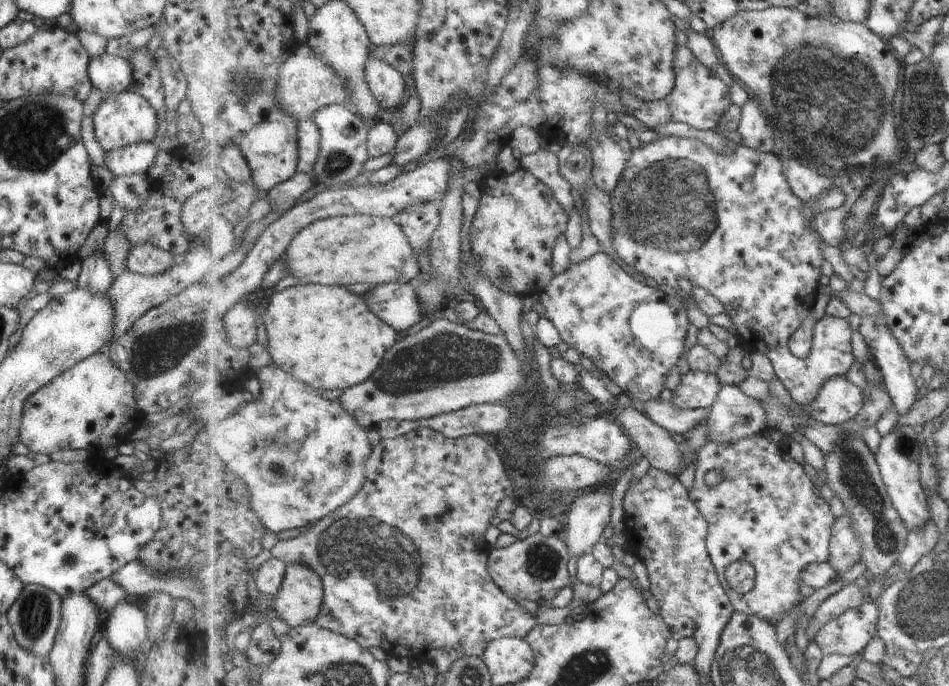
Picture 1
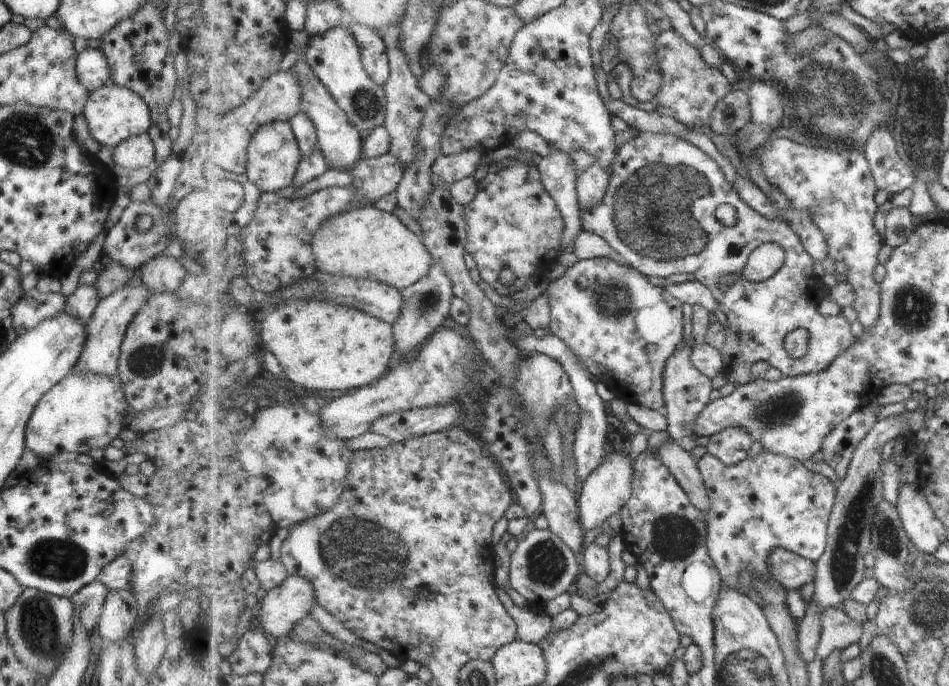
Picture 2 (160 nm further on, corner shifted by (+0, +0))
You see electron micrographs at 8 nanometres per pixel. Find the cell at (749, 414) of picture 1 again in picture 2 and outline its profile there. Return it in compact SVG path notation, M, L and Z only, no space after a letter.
M730 427L721 433L708 437L707 452L727 466L743 462L753 448L754 438L743 428Z

